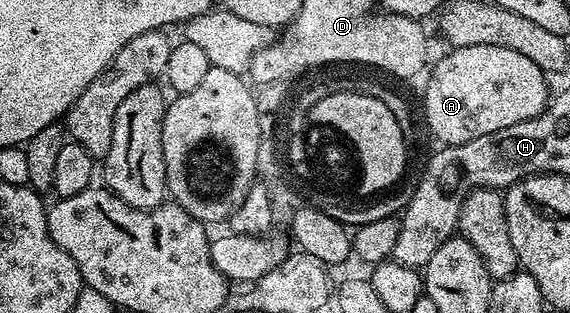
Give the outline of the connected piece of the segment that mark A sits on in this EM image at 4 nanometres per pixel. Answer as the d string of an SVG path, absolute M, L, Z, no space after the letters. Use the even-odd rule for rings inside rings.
M467 45L466 47L455 47L446 50L446 55L432 64L431 70L428 72L429 80L425 83L425 123L429 126L429 131L438 139L438 144L452 145L454 143L466 143L467 141L475 141L475 137L487 137L487 133L499 133L499 129L507 129L507 125L519 125L519 121L527 121L536 115L542 115L545 108L551 102L551 90L549 91L549 83L546 72L541 70L539 65L535 65L535 61L531 61L531 57L523 57L523 53L515 53L515 49L503 49L499 45Z

